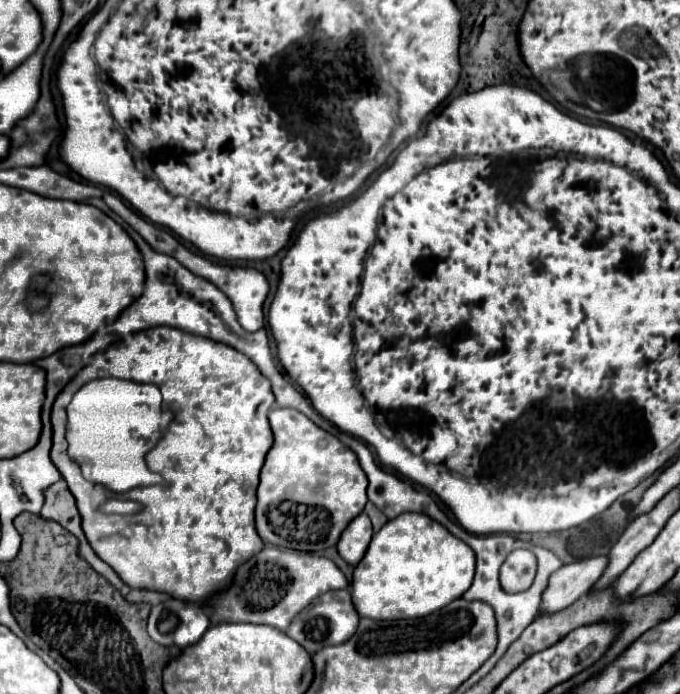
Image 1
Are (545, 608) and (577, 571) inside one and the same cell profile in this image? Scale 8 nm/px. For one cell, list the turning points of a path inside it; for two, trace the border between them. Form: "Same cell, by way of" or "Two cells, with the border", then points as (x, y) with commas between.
Same cell, by way of (556, 586)

